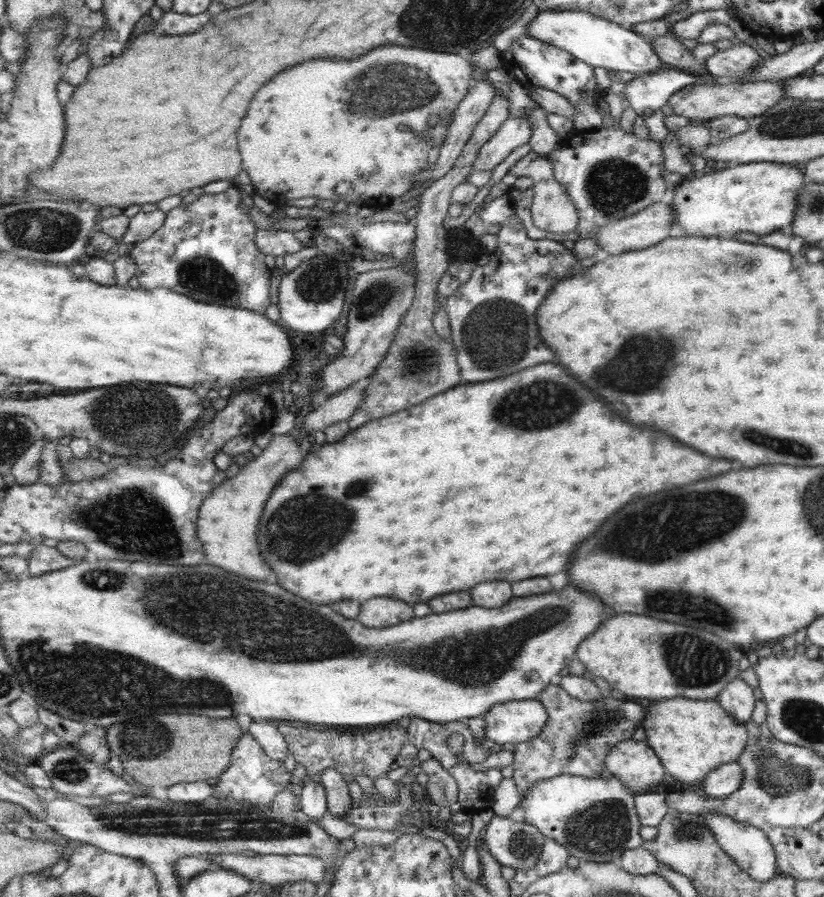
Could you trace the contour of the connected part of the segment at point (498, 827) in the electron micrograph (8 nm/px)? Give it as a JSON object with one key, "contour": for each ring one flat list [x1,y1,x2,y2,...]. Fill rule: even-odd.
{"contour":[[494,815,486,826,487,834,482,834,487,840,488,850,504,867,509,866,519,870,522,875,524,872,533,868,542,855,545,843,548,838,535,827,532,823,525,821,515,822,505,816]]}

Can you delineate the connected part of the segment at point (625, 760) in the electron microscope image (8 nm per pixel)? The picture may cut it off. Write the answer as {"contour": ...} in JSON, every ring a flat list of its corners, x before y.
{"contour":[[646,740,619,742,607,762,609,773,620,778,635,795,660,790,661,782,670,782,660,756]]}

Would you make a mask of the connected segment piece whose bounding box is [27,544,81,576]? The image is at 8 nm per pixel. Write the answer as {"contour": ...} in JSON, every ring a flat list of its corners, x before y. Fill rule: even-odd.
{"contour":[[38,544,27,561,31,576,41,576,76,565,81,559,67,558,57,547]]}

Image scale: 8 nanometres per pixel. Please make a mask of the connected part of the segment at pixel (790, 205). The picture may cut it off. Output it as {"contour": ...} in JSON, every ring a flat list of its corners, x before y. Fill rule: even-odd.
{"contour":[[778,162,737,164,702,176,697,175,695,178,683,180,675,188,672,199,673,208,677,211,675,222,685,229,688,236,693,237,735,239,735,234,741,232,749,232,757,236,770,234,790,226,797,206,797,191,804,187,805,183,799,165]]}

